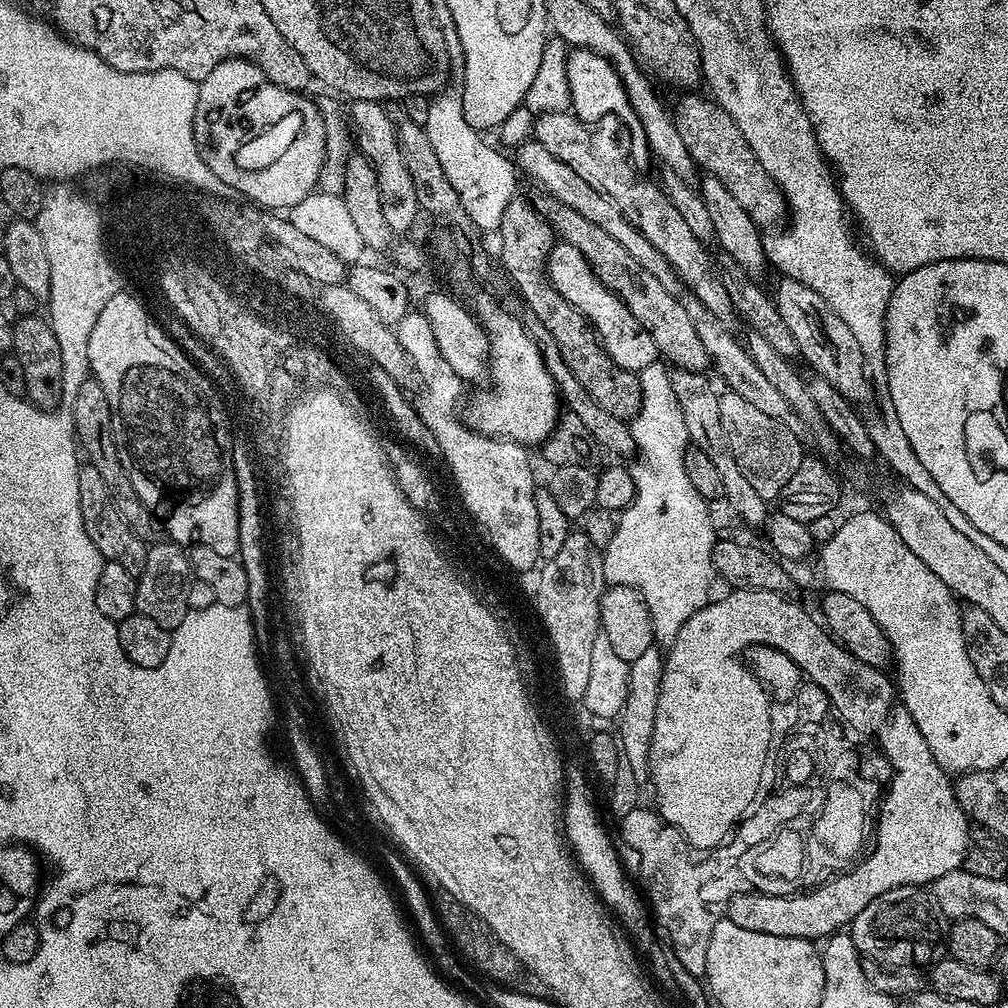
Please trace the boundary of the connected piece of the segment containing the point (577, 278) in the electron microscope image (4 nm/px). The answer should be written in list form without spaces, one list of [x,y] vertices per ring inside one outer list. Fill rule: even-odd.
[[[563,242],[553,243],[548,255],[548,280],[552,283],[552,288],[558,290],[558,294],[562,294],[566,302],[570,302],[570,306],[574,306],[586,317],[606,354],[610,354],[610,358],[615,364],[622,366],[622,370],[639,374],[646,370],[646,366],[657,363],[654,338],[646,334],[638,318],[634,318],[634,314],[626,310],[624,303],[596,277],[582,250]]]

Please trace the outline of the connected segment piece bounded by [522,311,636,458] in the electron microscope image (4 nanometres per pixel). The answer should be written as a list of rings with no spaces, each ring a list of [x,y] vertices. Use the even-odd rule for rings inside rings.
[[[529,311],[523,313],[522,319],[524,321],[524,328],[530,334],[530,338],[534,338],[534,342],[538,346],[538,350],[542,354],[542,362],[546,362],[547,369],[550,370],[551,376],[554,378],[557,391],[560,394],[565,407],[572,413],[578,414],[578,418],[582,421],[582,426],[586,427],[586,430],[590,431],[592,440],[601,448],[606,448],[608,451],[618,455],[615,457],[624,458],[620,456],[633,455],[636,452],[636,443],[633,440],[631,427],[627,421],[622,419],[615,418],[612,414],[609,414],[594,402],[594,398],[590,397],[590,394],[587,393],[586,388],[582,386],[581,382],[578,381],[578,378],[575,378],[572,371],[570,371],[569,366],[567,366],[565,359],[562,358],[561,350],[558,349],[558,342],[554,340],[550,335],[550,330],[546,330],[546,326],[542,326],[542,322],[538,322],[538,318],[534,318],[534,314]]]

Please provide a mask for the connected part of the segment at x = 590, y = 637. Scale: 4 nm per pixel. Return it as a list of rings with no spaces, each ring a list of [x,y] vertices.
[[[572,530],[568,533],[565,545],[554,558],[543,563],[541,570],[534,598],[539,603],[560,652],[564,686],[570,696],[584,698],[590,681],[592,646],[600,633],[600,599],[606,587],[603,555],[582,530]]]

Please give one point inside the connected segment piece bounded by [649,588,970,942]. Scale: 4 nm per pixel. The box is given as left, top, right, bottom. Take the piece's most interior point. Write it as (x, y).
(710, 742)

